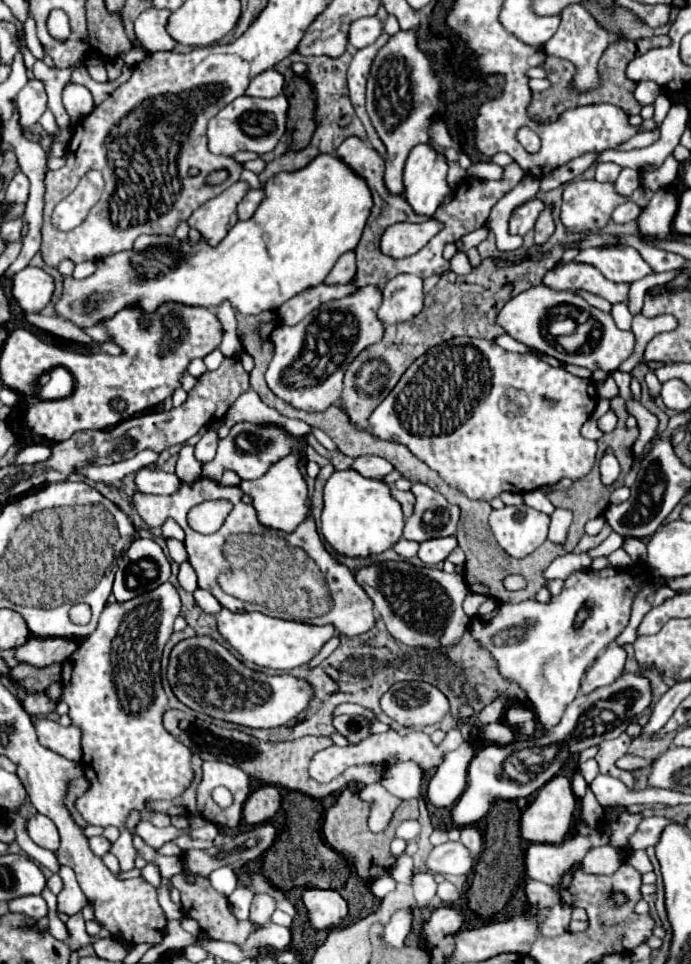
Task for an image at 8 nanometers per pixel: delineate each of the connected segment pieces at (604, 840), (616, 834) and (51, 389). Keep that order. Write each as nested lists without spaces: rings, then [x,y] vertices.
[[[593,829],[589,835],[575,835],[561,845],[533,843],[525,855],[527,875],[535,881],[543,881],[555,887],[559,885],[561,875],[579,865],[585,853],[597,845],[609,845],[607,829]]]
[[[623,813],[619,815],[617,819],[611,819],[611,821],[603,821],[601,825],[607,827],[611,831],[611,845],[613,847],[619,847],[619,849],[627,849],[627,837],[631,833],[635,833],[639,821],[641,821],[641,813]]]
[[[57,367],[51,371],[51,379],[47,385],[39,389],[41,399],[63,399],[71,395],[75,389],[75,379],[65,367]]]

